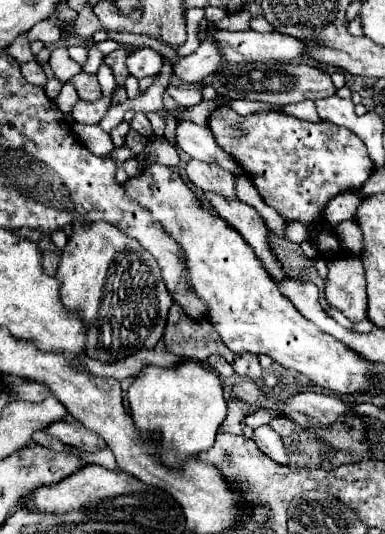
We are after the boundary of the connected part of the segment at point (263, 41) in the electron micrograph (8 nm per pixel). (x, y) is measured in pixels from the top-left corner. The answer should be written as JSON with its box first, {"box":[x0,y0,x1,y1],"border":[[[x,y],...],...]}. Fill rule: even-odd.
{"box":[199,30,303,64],"border":[[[217,30],[217,32],[199,32],[199,40],[203,42],[207,36],[217,42],[223,58],[227,62],[239,64],[239,62],[267,62],[267,60],[293,60],[299,58],[303,52],[303,42],[279,32],[255,32],[255,30],[243,30],[243,32],[229,32],[229,30]]]}

